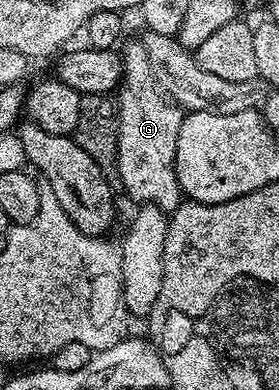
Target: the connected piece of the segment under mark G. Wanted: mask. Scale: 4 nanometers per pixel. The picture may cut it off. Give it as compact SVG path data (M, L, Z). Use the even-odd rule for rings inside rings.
M139 40L125 46L121 54L121 85L115 94L119 116L119 176L120 189L126 190L137 204L158 206L171 212L181 205L183 195L175 172L175 144L183 111L165 97L151 72L147 48Z

